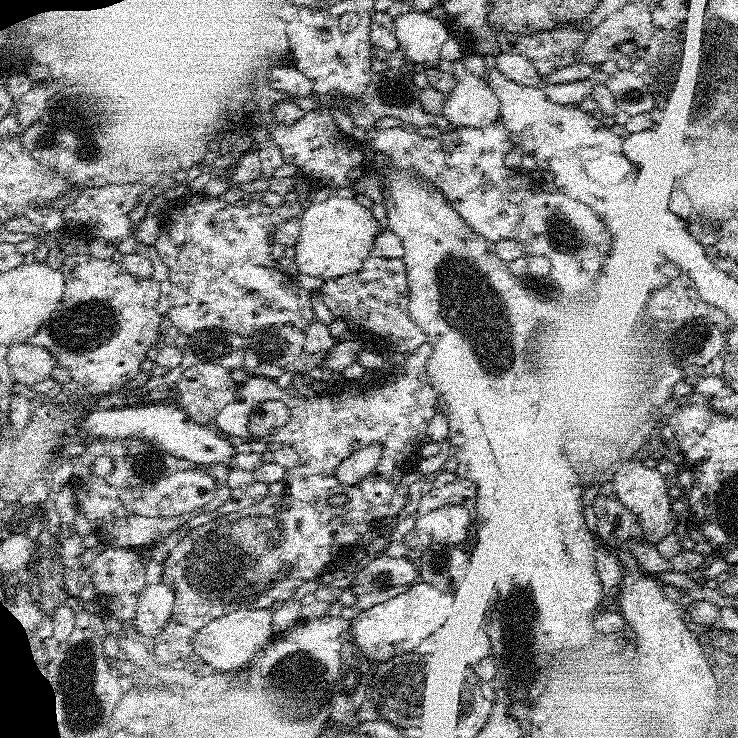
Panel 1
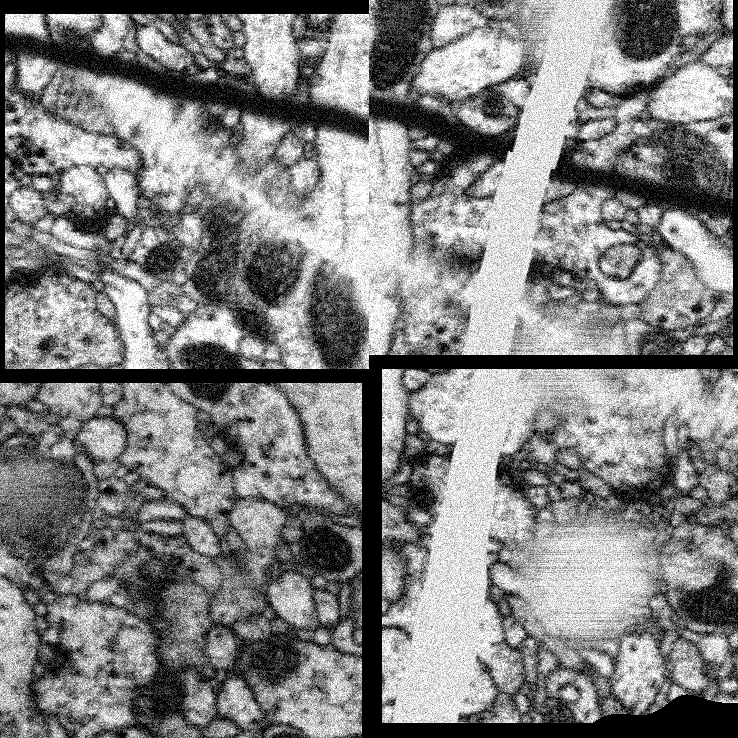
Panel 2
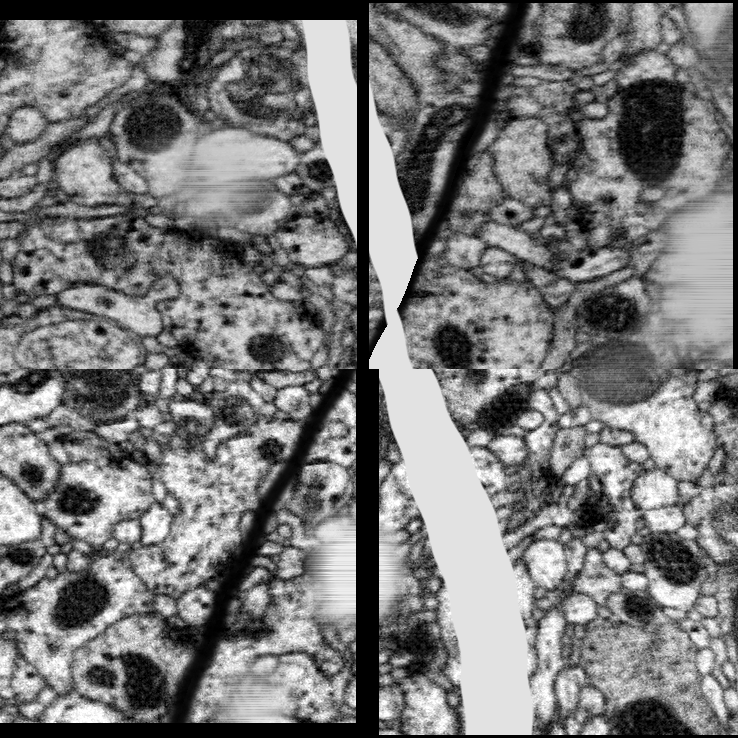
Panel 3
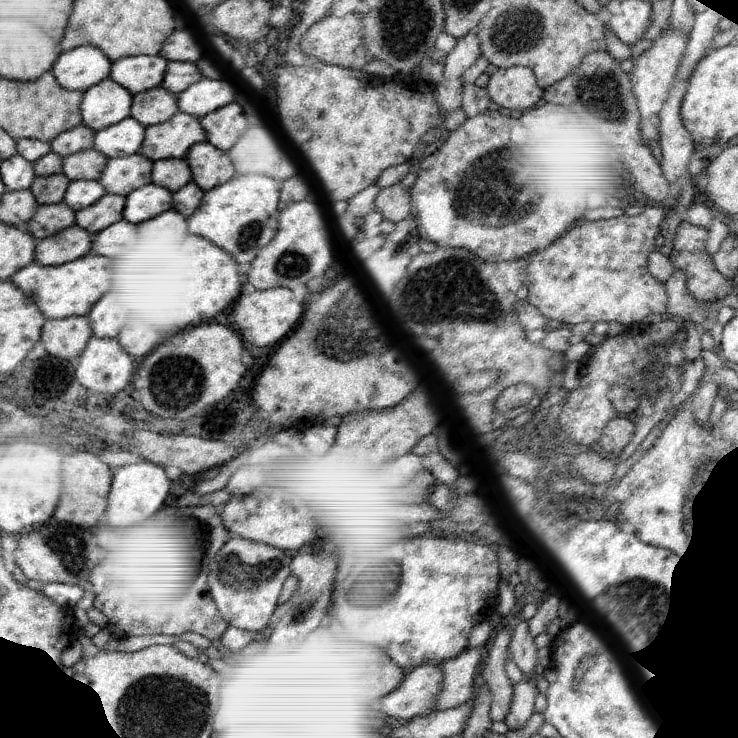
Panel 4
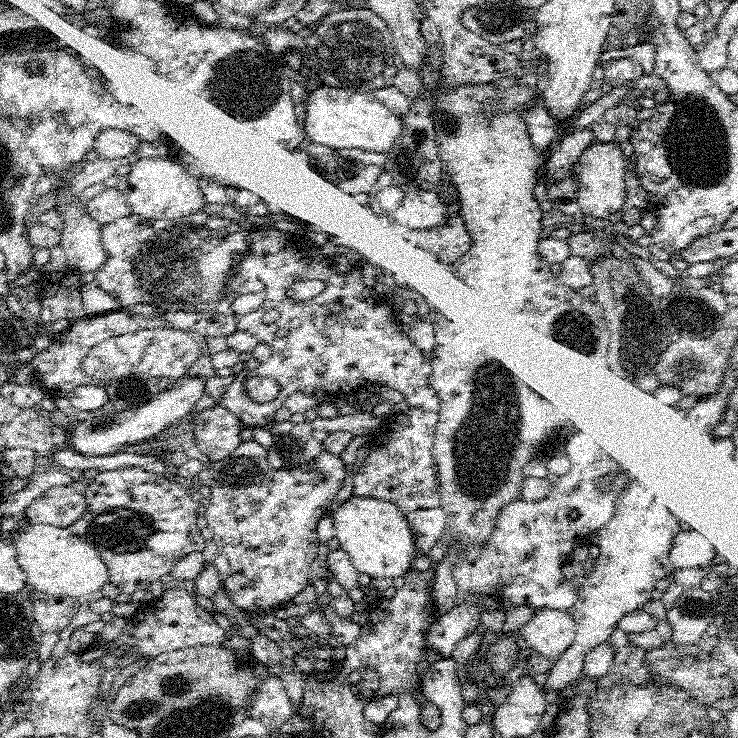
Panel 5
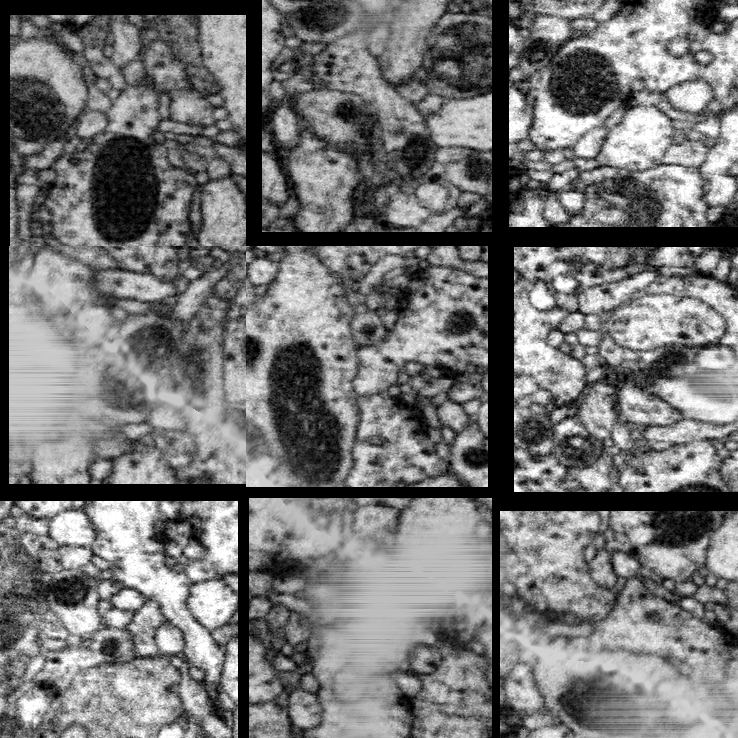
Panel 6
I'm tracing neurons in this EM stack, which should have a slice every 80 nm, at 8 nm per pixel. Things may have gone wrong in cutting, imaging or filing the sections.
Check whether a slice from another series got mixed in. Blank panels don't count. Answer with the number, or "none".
4

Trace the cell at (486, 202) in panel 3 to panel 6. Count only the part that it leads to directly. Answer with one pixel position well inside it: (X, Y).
(270, 185)

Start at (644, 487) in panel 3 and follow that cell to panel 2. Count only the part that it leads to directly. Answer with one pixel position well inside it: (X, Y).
(104, 438)

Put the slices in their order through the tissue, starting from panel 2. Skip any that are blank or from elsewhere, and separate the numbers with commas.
2, 1, 5, 6, 3

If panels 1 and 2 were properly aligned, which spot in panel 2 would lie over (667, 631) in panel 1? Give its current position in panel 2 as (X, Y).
(265, 29)

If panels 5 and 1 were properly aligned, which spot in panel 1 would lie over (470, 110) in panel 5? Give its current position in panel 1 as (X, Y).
(545, 616)

